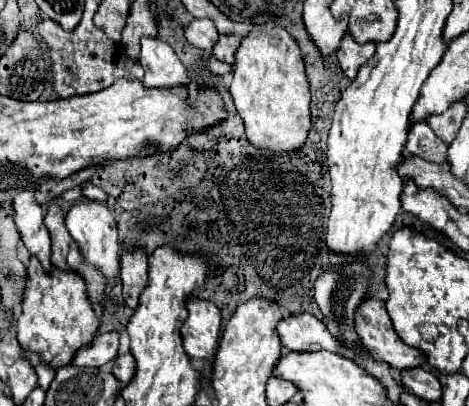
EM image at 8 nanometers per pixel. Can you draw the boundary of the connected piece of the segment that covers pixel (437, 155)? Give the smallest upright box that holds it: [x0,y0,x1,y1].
[405,122,449,164]

